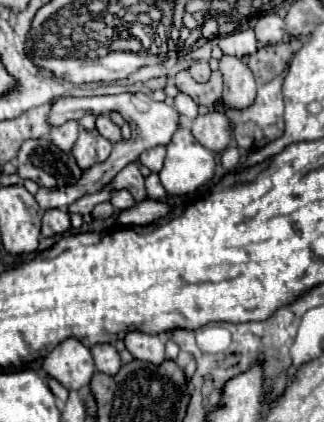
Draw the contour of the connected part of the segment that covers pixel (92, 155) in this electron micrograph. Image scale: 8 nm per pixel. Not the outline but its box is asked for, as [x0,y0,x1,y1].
[71,130,111,170]

